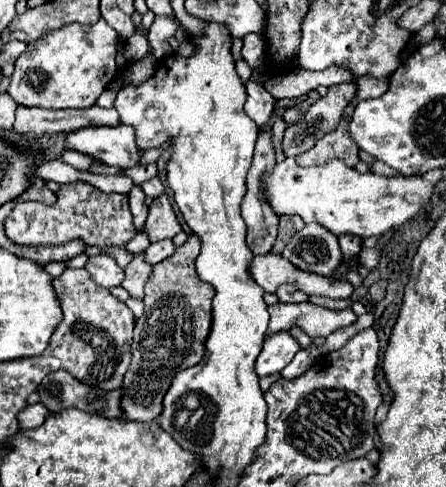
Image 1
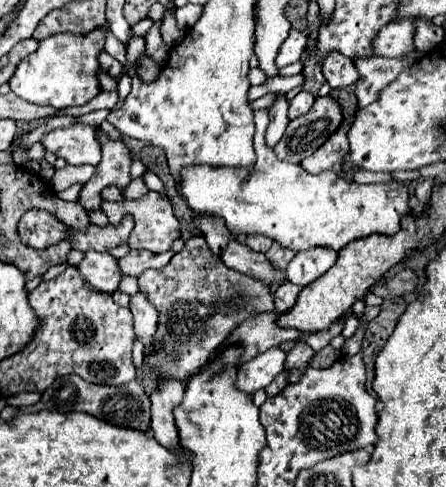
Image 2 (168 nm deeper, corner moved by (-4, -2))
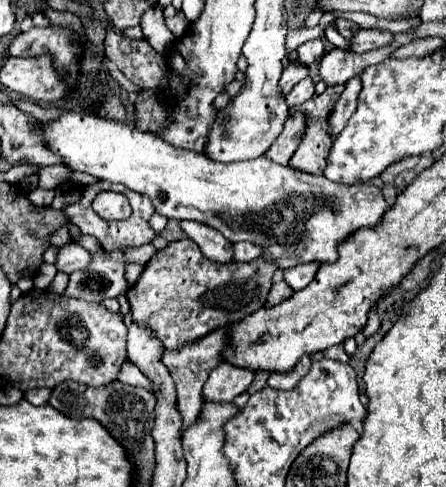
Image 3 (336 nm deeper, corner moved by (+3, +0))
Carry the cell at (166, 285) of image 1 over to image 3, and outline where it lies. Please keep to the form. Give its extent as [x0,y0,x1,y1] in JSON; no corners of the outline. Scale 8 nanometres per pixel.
[126,239,276,349]

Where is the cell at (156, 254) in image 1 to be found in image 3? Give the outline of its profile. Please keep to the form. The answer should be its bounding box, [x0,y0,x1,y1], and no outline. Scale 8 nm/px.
[64,245,156,303]

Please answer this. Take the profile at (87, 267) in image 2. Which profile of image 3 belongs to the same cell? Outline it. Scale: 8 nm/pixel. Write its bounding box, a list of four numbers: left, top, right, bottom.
[54,243,90,273]

